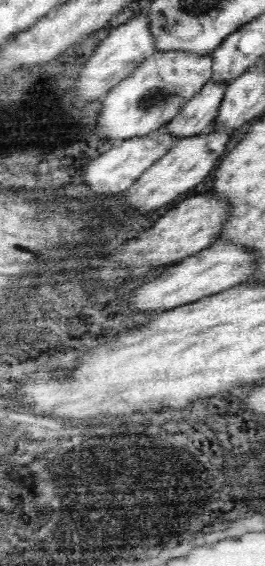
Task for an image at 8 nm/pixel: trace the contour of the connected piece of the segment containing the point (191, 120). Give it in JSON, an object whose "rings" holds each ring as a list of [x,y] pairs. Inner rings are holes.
{"rings":[[[209,80],[179,110],[179,113],[168,123],[174,139],[191,137],[197,133],[209,132],[219,113],[224,93],[227,89],[227,81]]]}

